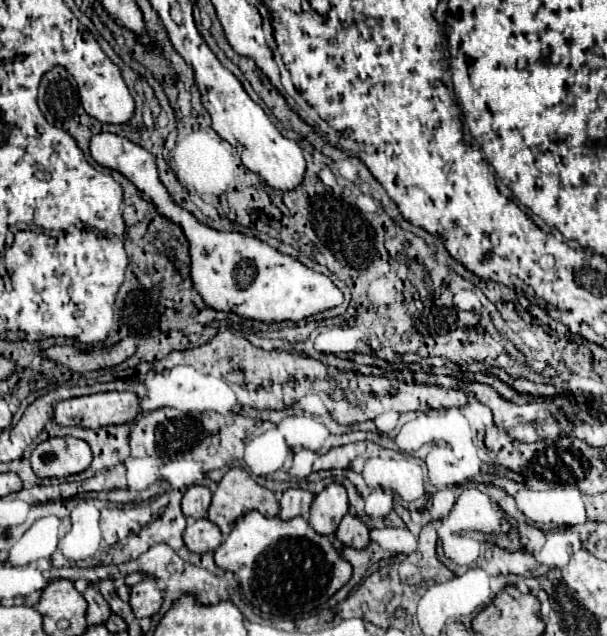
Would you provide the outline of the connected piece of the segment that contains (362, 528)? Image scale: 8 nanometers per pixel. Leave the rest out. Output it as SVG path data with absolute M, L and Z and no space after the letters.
M346 514L336 530L336 538L342 540L344 546L360 550L370 542L370 530L356 514Z

